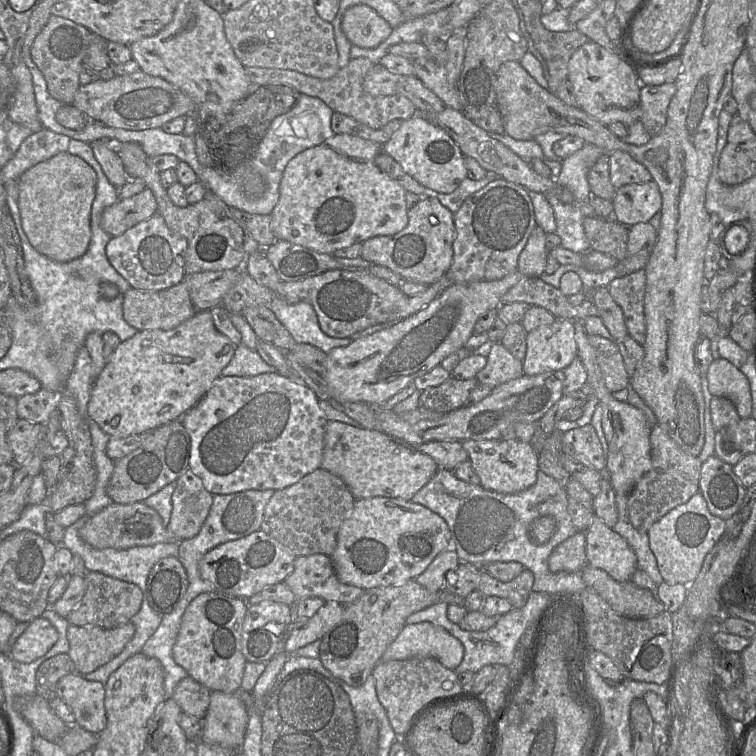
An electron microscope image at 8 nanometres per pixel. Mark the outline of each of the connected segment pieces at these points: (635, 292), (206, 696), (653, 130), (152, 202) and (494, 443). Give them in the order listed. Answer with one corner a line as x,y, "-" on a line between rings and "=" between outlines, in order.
644,269
616,277
608,285
610,296
622,309
629,335
641,345
646,340
645,288
646,273
=
187,676
177,684
172,698
183,713
203,720
210,704
210,694
208,688
=
675,83
641,86
641,115
639,121
651,137
659,134
664,128
668,107
675,93
=
145,188
134,196
119,199
107,207
101,215
100,225
111,236
118,236
156,212
156,199
152,191
=
518,440
462,441
480,485
491,491
513,494
532,486
537,480
538,454
532,444

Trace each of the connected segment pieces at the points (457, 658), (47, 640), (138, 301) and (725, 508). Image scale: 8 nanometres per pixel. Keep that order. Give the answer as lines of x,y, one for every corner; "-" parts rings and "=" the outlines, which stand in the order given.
423,621
406,624
383,653
383,662
433,657
451,670
461,663
464,646
444,628
=
43,617
32,620
12,646
9,655
18,662
31,663
44,656
57,642
59,633
=
184,280
165,290
139,290
130,288
124,293
123,318
138,331
140,330
171,330
196,313
=
712,455
702,463
700,470
699,492
710,513
723,520
731,519
740,510
747,490
732,466

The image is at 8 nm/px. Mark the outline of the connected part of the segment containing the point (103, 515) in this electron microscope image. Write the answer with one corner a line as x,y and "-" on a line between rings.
143,502
112,503
92,516
80,529
79,535
84,542
97,549
125,550
136,546
175,541
167,526
163,524
160,515

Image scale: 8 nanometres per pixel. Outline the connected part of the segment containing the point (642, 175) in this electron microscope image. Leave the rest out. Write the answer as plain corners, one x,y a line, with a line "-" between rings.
616,150
606,154
609,160
610,180
616,189
627,184
652,180
647,168
626,152

